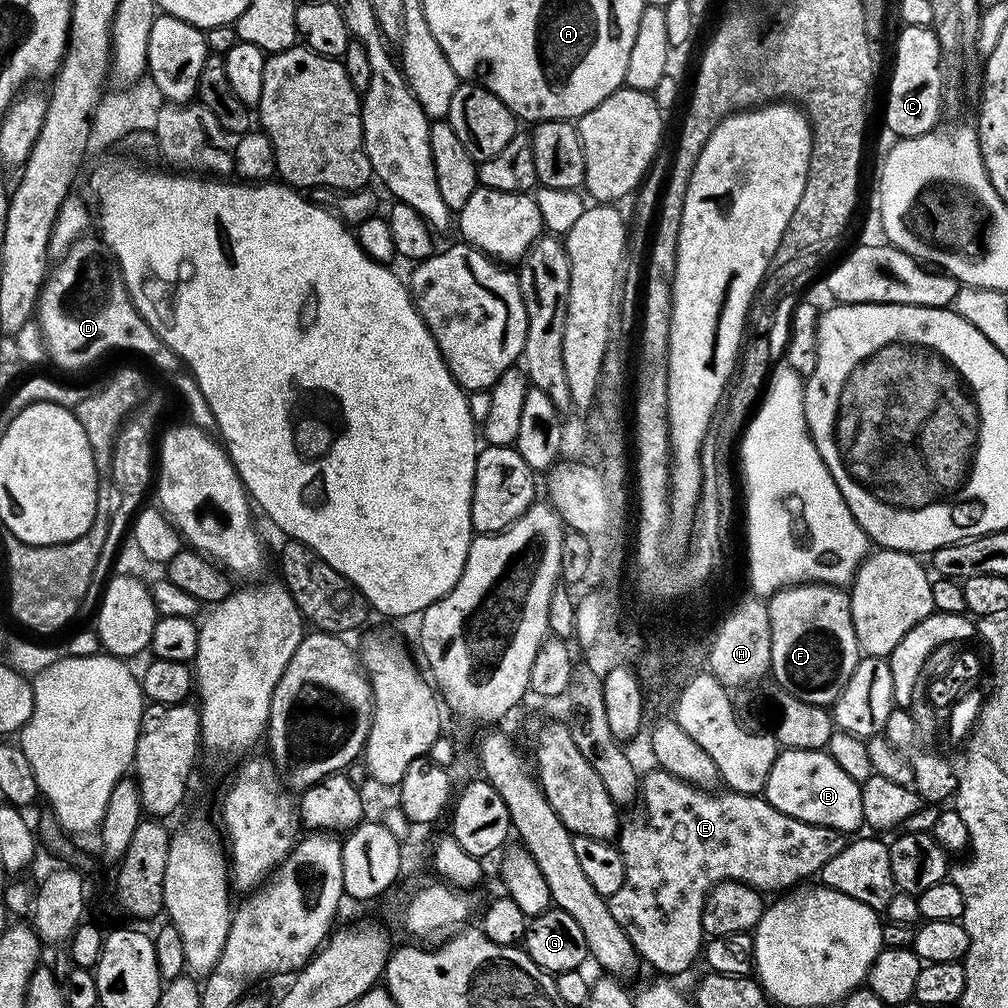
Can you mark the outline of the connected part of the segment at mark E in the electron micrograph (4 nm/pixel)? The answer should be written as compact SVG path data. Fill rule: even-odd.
M663 770L655 771L646 774L644 772L639 781L638 804L644 807L644 820L625 819L618 829L618 851L624 862L624 884L619 886L612 896L607 897L607 902L610 906L610 914L614 914L614 922L618 922L618 926L622 926L626 938L630 938L637 957L643 963L645 960L661 977L677 978L676 976L682 975L695 960L698 960L706 943L704 927L702 926L702 910L704 909L704 900L710 894L710 890L714 890L714 886L727 880L737 880L743 884L749 884L751 888L757 888L761 894L769 894L768 892L780 894L785 890L795 889L801 882L807 881L804 880L807 876L815 877L820 868L826 866L826 862L830 862L830 858L834 854L838 854L844 849L846 836L845 833L833 828L823 828L817 824L807 824L798 818L790 818L786 814L774 810L774 806L770 806L763 795L731 790L712 792L716 790L705 790L703 787L688 784L682 778Z

